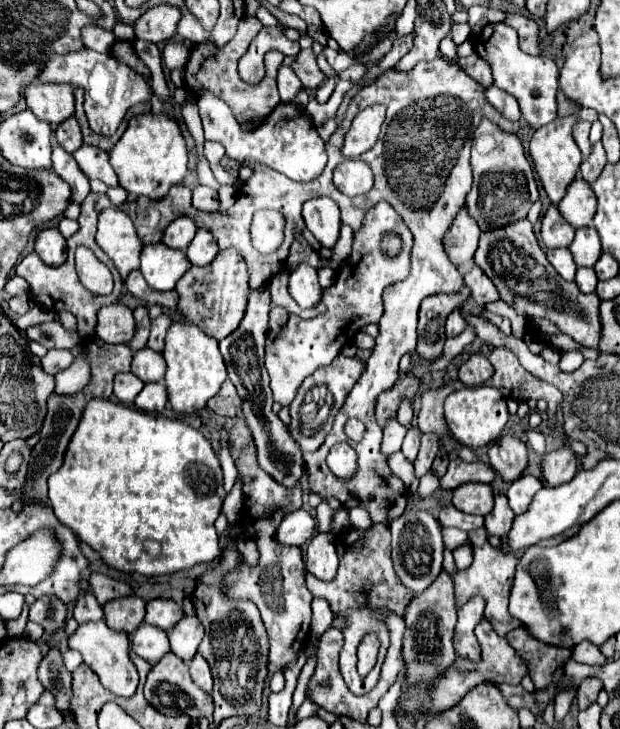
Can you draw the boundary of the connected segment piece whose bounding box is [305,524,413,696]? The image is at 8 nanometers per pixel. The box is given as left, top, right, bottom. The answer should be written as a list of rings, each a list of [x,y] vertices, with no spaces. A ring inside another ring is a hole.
[[[373,524],[371,530],[357,530],[351,528],[351,532],[345,532],[343,536],[335,538],[337,544],[337,554],[339,554],[339,570],[335,574],[335,578],[331,582],[323,582],[319,578],[307,578],[307,588],[313,596],[325,598],[329,604],[333,614],[342,614],[347,621],[347,628],[343,630],[345,636],[345,644],[341,650],[341,658],[339,658],[339,668],[341,674],[345,678],[347,688],[355,694],[367,694],[379,680],[379,672],[381,672],[381,664],[385,658],[385,652],[389,648],[389,632],[387,626],[383,623],[383,614],[375,612],[385,608],[390,612],[395,612],[399,616],[403,616],[403,606],[409,604],[409,600],[413,598],[411,592],[407,592],[395,572],[393,572],[393,564],[391,564],[391,532],[385,524]],[[367,634],[377,634],[381,648],[379,648],[379,658],[375,668],[367,674],[367,676],[359,676],[357,672],[357,648],[363,640],[363,636]]]

